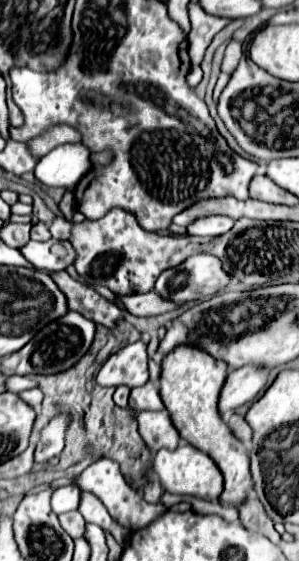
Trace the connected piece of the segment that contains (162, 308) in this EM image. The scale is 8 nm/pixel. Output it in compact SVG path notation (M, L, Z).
M154 290L146 292L146 294L134 294L134 296L120 296L120 300L124 302L126 310L134 316L156 316L156 314L164 314L164 312L172 312L176 310L180 304L166 300L162 296L158 296Z

